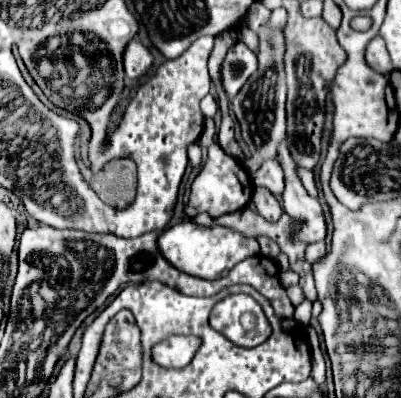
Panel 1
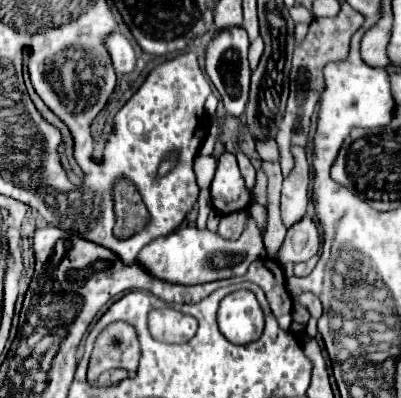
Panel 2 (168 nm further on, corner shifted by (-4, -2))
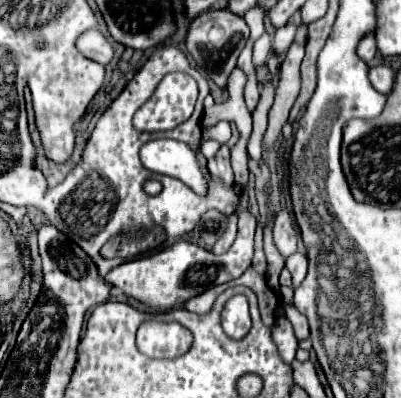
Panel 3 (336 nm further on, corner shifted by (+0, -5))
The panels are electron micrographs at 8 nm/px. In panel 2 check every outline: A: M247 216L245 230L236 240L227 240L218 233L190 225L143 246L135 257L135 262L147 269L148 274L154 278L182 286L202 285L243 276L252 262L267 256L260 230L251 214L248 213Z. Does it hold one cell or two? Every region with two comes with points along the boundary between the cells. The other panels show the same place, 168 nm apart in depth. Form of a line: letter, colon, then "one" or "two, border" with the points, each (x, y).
A: one

